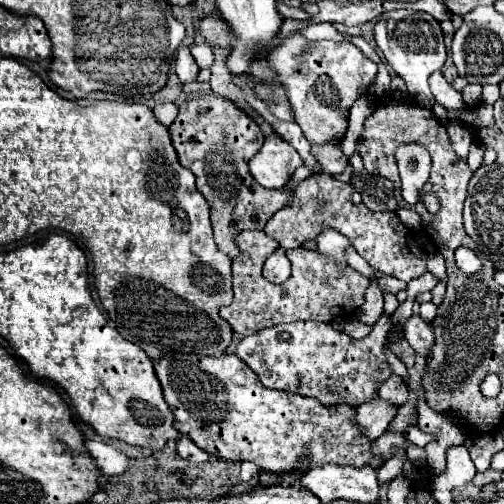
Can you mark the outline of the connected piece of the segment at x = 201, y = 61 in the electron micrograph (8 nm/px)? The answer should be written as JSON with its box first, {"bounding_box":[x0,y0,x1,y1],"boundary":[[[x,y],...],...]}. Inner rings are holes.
{"bounding_box":[190,42,214,68],"boundary":[[[204,42],[192,44],[190,52],[192,52],[192,56],[194,56],[194,60],[196,60],[196,64],[200,68],[210,68],[214,64],[214,52],[212,52],[212,48],[208,44],[204,44]]]}

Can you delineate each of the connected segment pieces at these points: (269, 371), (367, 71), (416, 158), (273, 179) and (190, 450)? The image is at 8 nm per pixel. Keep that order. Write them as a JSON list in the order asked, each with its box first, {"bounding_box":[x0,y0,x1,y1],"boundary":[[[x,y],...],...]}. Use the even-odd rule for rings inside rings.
[{"bounding_box":[236,316,392,406],"boundary":[[[382,316],[366,338],[354,340],[324,322],[292,322],[244,336],[236,346],[236,356],[258,374],[266,388],[318,398],[324,406],[358,406],[376,398],[380,384],[392,374],[382,350],[390,328],[392,322]]]},{"bounding_box":[270,34,376,146],"boundary":[[[298,34],[274,48],[270,58],[270,64],[280,66],[278,70],[282,84],[286,84],[296,124],[302,128],[306,140],[314,146],[340,144],[348,130],[348,110],[374,84],[376,64],[350,42],[310,42],[298,38]]]},{"bounding_box":[396,142,432,202],"boundary":[[[416,142],[400,144],[396,148],[396,162],[402,178],[402,196],[408,202],[418,202],[420,200],[418,194],[426,184],[432,166],[428,150]]]},{"bounding_box":[250,132,304,188],"boundary":[[[272,132],[260,152],[250,160],[250,174],[264,188],[284,188],[294,170],[302,164],[304,160],[294,146]]]},{"bounding_box":[176,436,210,462],"boundary":[[[180,436],[176,440],[176,450],[178,450],[178,454],[182,458],[186,458],[190,462],[206,462],[206,460],[210,460],[210,454],[204,452],[202,448],[198,448],[188,436]]]}]

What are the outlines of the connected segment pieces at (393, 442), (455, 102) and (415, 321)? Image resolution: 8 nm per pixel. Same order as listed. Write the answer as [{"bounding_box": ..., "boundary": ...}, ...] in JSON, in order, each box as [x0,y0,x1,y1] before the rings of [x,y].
[{"bounding_box":[372,432,406,460],"boundary":[[[384,432],[380,438],[372,440],[372,454],[374,456],[380,456],[382,460],[388,460],[392,458],[392,448],[394,446],[400,446],[400,448],[406,448],[406,440],[402,434],[392,434],[392,432]]]},{"bounding_box":[430,72,466,110],"boundary":[[[434,72],[430,76],[430,90],[436,98],[438,104],[442,104],[444,108],[454,108],[454,110],[460,110],[460,108],[466,108],[464,100],[462,100],[462,94],[456,92],[448,82],[446,78],[442,76],[442,72]]]},{"bounding_box":[404,316,434,356],"boundary":[[[410,316],[404,322],[404,338],[408,340],[408,344],[422,356],[428,356],[428,348],[434,342],[432,338],[432,328],[428,322],[424,322],[420,316]]]}]

